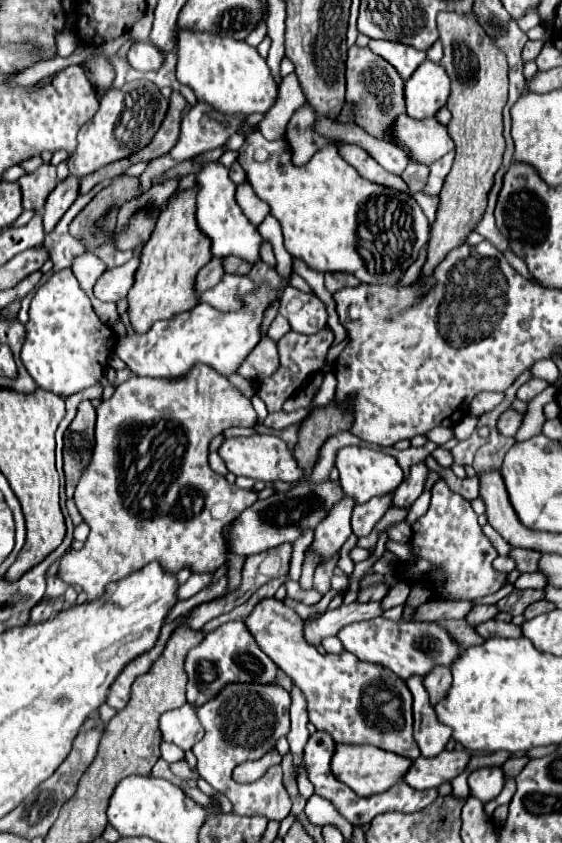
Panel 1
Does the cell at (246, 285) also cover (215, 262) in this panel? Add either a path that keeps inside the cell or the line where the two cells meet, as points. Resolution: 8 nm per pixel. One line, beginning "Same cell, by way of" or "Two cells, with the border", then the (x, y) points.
Two cells, with the border (198, 297), (202, 296), (203, 292), (211, 289), (214, 285), (217, 285), (225, 273)

